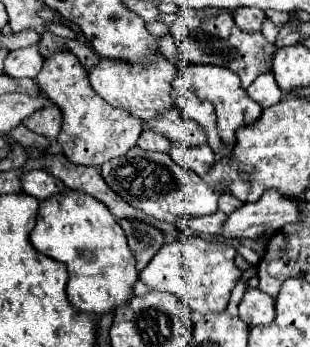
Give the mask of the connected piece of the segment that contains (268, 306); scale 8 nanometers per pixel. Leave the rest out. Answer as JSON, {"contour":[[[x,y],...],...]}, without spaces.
{"contour":[[[247,287],[239,301],[239,317],[249,325],[269,325],[275,319],[275,299],[259,289]]]}

